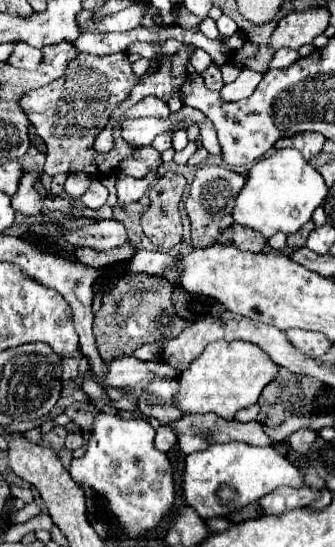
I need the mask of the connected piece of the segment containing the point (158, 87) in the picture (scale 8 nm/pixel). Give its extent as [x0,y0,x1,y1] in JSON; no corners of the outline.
[113,54,187,124]

